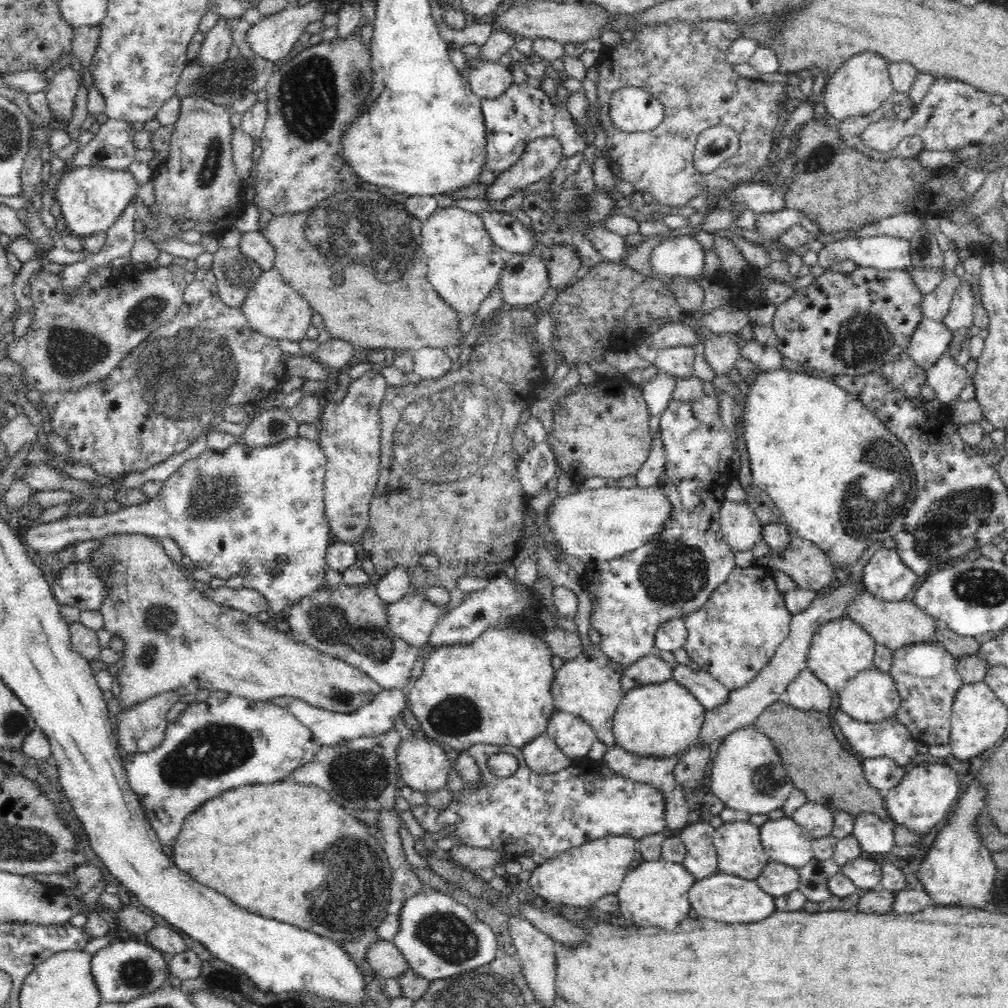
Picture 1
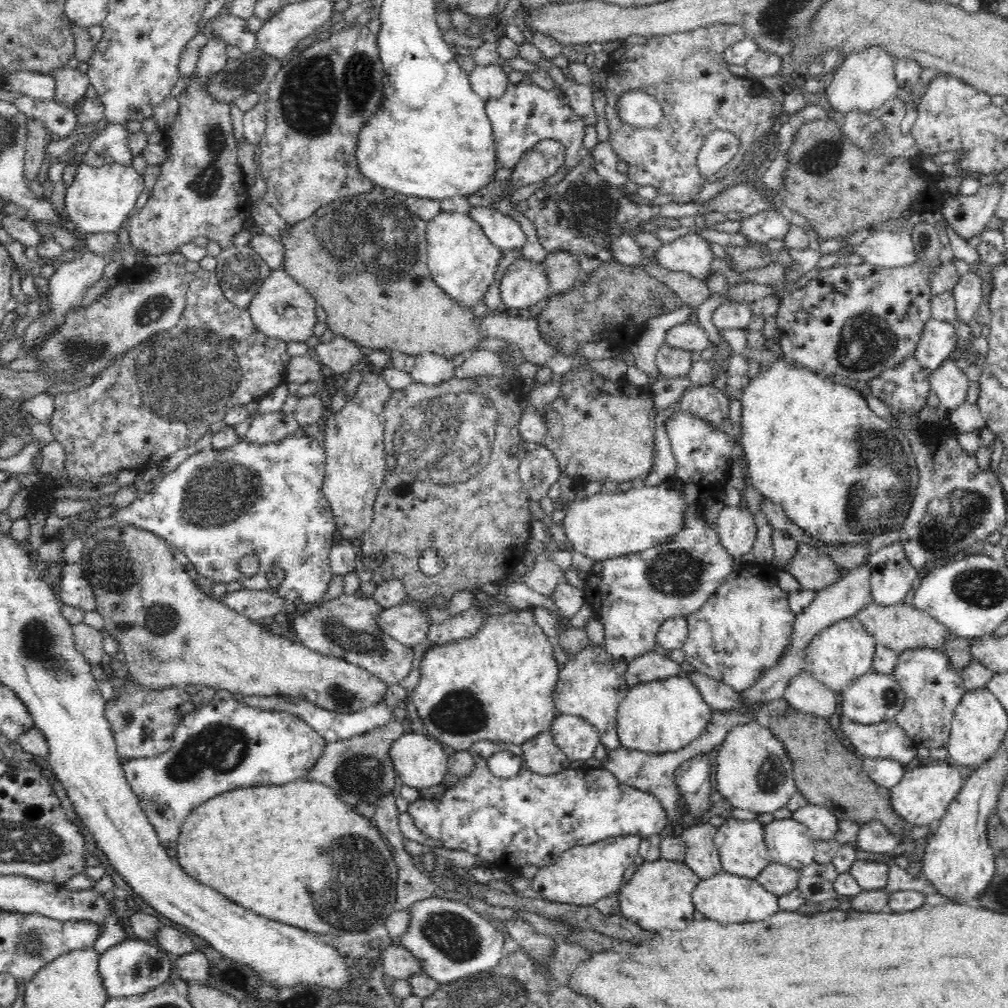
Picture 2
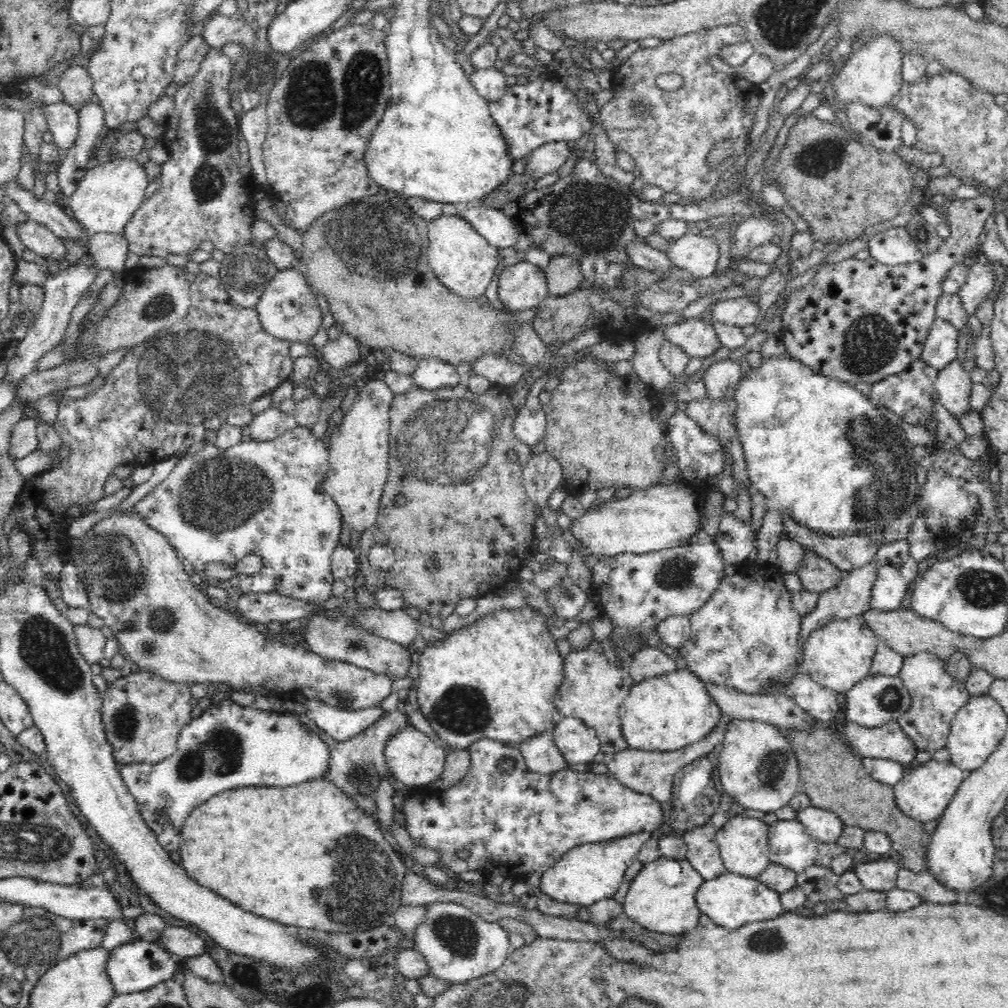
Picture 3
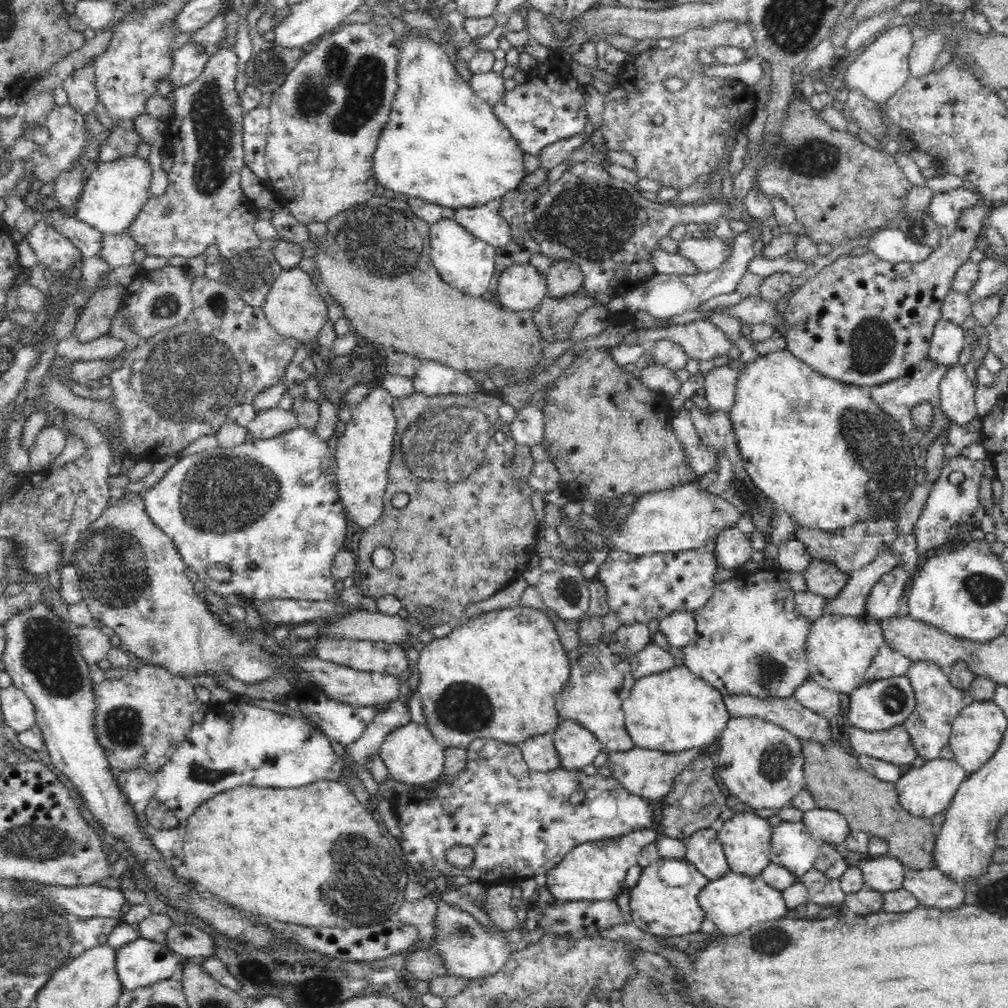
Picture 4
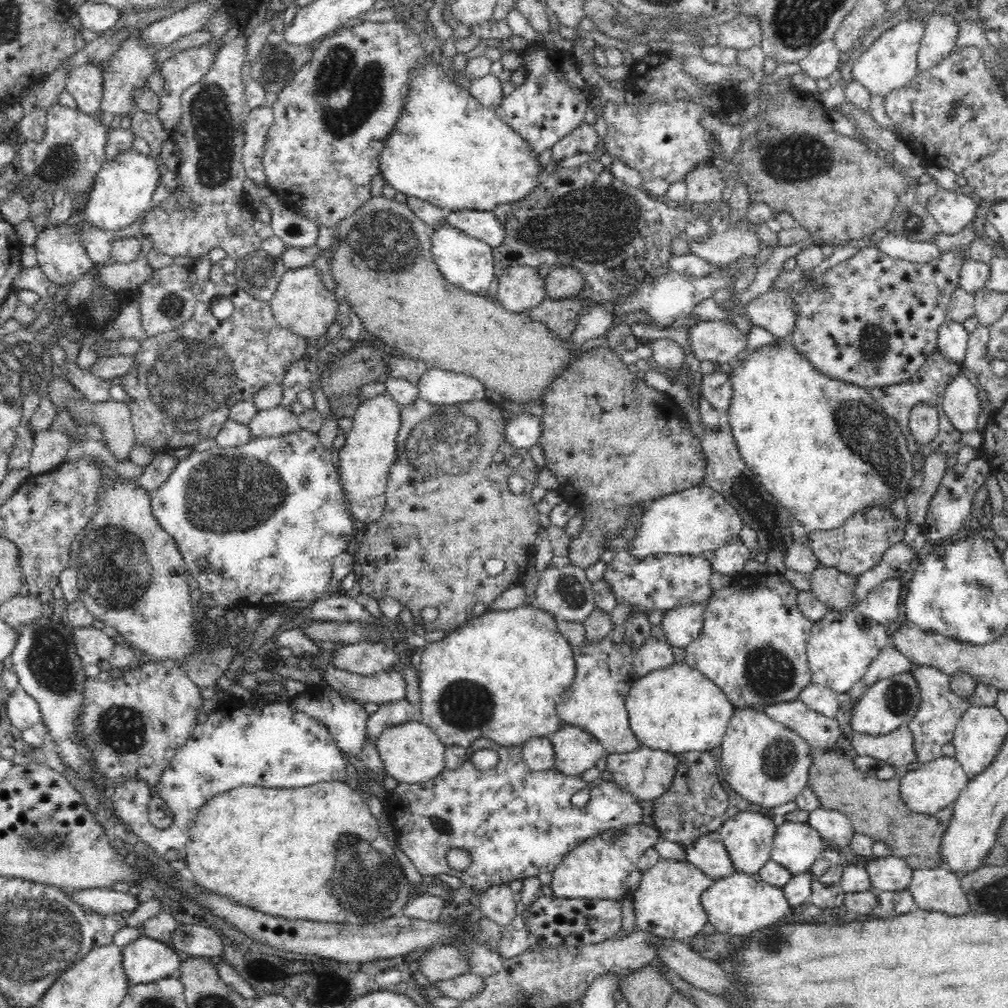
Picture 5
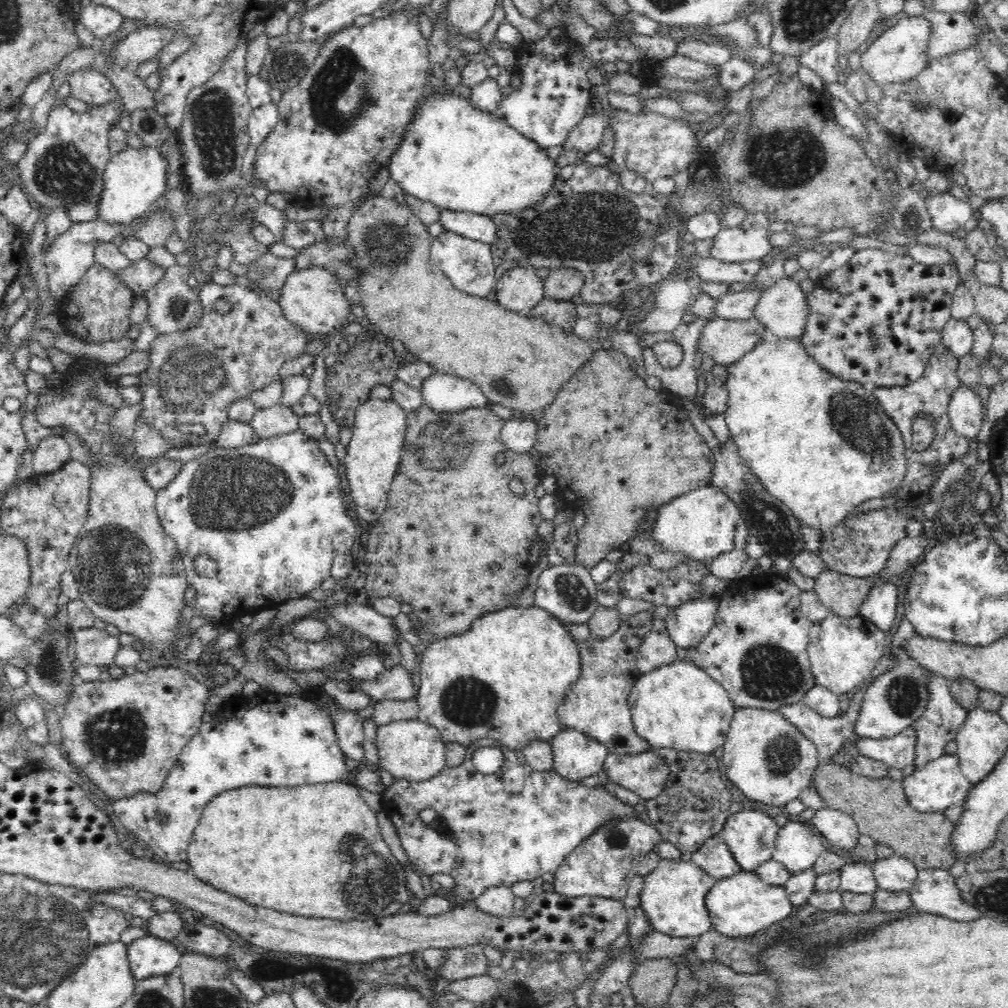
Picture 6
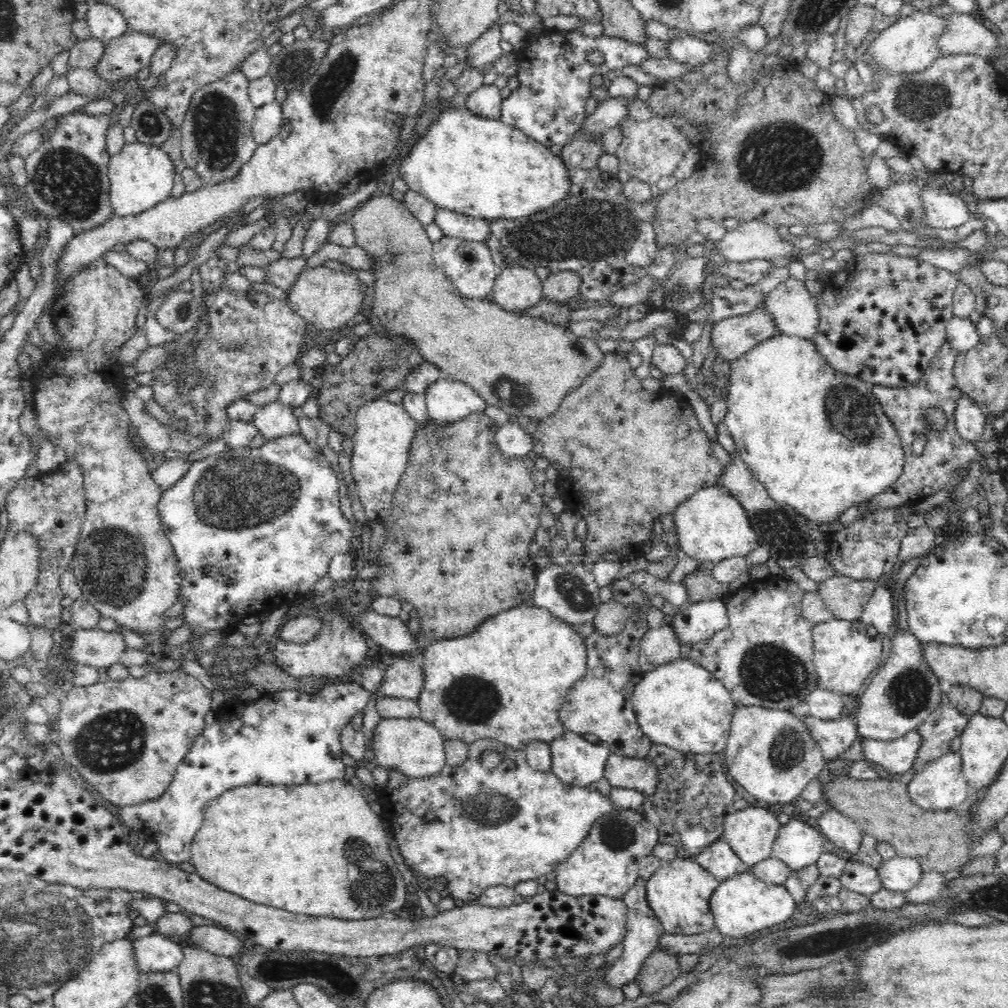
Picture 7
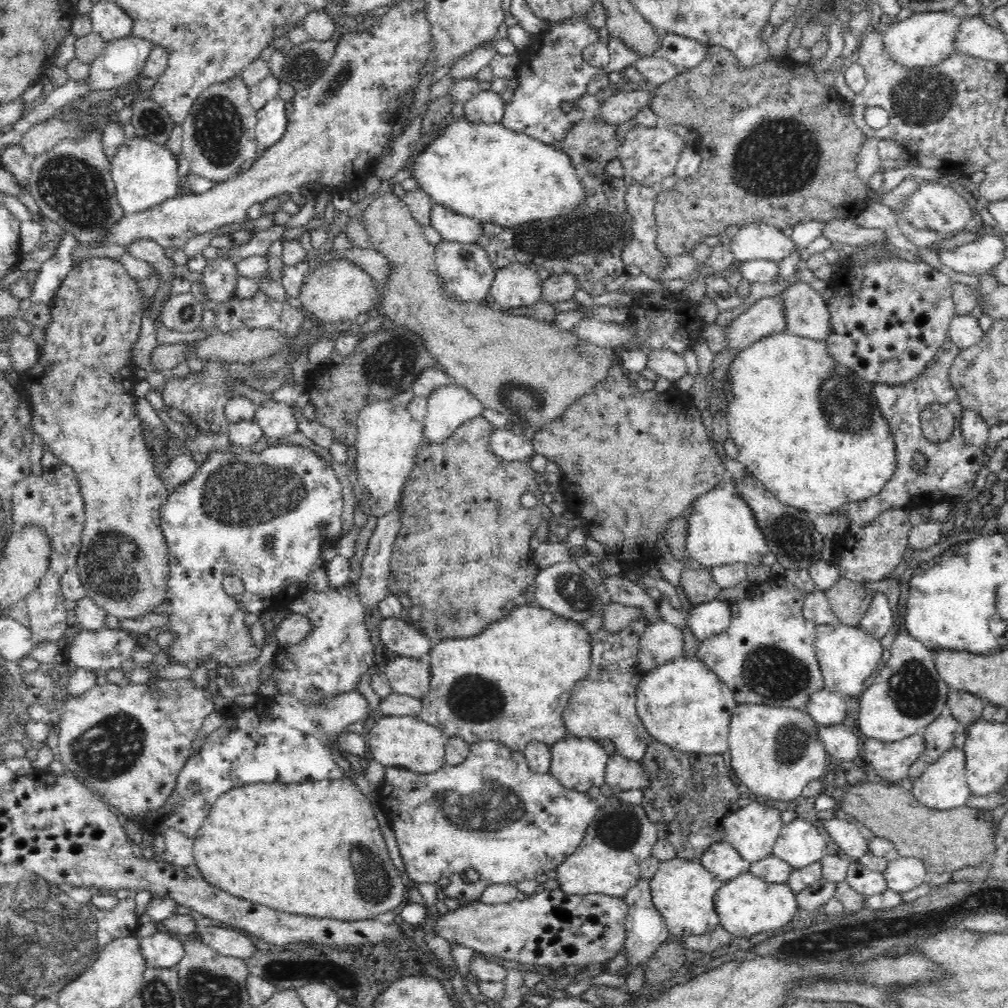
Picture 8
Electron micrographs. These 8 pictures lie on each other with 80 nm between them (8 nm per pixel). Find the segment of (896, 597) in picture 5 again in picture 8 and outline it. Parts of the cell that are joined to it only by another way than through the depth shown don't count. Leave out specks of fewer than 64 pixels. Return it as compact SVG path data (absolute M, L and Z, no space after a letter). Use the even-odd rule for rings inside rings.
M876 592L874 601L868 612L864 614L859 626L870 636L882 640L886 634L890 634L893 623L893 612L889 606L885 594Z

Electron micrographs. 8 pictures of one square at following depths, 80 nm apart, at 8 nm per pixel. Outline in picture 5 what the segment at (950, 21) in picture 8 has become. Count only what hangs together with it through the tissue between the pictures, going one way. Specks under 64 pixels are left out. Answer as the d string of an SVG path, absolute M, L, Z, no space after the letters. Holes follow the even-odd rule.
M912 16L882 33L854 64L852 79L862 82L872 97L878 96L883 100L892 90L909 84L921 72L918 52L922 47L926 25L925 19Z

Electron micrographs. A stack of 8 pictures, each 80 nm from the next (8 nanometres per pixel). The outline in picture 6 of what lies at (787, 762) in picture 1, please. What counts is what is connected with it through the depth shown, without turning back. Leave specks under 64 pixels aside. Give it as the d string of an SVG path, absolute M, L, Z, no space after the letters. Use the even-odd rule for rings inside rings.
M832 760L821 761L813 780L825 807L850 815L860 829L860 834L871 836L877 843L893 848L894 854L908 857L919 869L950 870L960 853L952 843L958 822L946 818L944 812L919 812L910 805L904 792L903 781L891 777L866 778Z

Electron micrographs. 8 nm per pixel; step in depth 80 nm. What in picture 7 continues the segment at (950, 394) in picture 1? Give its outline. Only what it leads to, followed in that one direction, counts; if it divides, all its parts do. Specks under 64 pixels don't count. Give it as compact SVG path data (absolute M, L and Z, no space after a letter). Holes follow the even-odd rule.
M960 396L952 421L964 440L972 443L984 438L984 430L986 430L985 414L969 398Z

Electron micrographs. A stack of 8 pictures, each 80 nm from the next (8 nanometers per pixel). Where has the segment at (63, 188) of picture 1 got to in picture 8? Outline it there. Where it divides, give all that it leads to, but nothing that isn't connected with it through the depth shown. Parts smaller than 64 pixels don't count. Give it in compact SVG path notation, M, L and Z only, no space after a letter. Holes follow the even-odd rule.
M127 137L112 163L117 200L128 214L142 212L178 197L178 160L164 144L148 138Z

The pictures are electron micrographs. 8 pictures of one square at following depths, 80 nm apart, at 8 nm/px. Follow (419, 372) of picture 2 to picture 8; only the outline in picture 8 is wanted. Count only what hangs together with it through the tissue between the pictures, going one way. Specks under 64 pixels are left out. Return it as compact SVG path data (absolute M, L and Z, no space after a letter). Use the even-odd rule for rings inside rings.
M460 385L444 386L428 397L427 415L423 420L423 442L444 444L452 434L473 418L482 415L485 406Z

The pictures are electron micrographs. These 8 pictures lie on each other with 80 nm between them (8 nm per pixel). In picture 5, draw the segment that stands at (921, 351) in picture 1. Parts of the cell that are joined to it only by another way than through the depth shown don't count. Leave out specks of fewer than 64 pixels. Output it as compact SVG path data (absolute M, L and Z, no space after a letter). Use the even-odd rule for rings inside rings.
M948 318L940 326L937 348L954 362L962 363L968 350L968 338L970 333L962 323Z

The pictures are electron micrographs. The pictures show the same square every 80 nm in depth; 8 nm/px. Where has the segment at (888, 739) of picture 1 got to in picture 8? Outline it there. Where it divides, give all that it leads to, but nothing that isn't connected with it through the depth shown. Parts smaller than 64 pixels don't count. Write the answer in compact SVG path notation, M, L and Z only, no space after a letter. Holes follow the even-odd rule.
M918 734L898 742L884 742L866 737L861 743L872 777L894 784L901 784L912 764L920 758L926 748L925 738Z

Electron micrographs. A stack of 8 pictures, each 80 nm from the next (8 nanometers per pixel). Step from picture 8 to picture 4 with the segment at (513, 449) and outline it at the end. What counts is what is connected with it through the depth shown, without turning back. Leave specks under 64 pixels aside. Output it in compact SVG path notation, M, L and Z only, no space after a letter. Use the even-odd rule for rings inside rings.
M528 402L524 408L516 412L515 419L510 423L512 438L520 446L536 446L543 441L545 420L541 405Z

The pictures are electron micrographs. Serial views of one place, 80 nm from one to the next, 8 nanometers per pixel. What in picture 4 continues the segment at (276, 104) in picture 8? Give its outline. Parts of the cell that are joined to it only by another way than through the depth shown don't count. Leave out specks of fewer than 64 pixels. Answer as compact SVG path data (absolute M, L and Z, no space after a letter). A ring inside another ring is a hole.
M260 105L245 113L245 120L243 121L245 166L264 183L268 182L265 158L270 124L269 107Z

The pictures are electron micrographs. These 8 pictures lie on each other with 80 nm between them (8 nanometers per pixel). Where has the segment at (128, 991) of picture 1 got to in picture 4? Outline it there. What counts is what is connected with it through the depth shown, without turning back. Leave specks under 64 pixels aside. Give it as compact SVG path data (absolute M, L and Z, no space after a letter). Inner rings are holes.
M142 937L116 952L116 968L124 990L178 976L183 961L168 945Z

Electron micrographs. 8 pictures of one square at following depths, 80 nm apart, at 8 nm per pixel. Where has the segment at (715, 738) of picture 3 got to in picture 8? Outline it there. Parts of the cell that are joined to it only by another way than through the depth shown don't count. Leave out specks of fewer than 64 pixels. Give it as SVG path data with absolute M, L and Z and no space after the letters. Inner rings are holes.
M616 752L609 755L605 768L605 782L614 792L624 792L647 785L647 774L639 761L628 760Z

